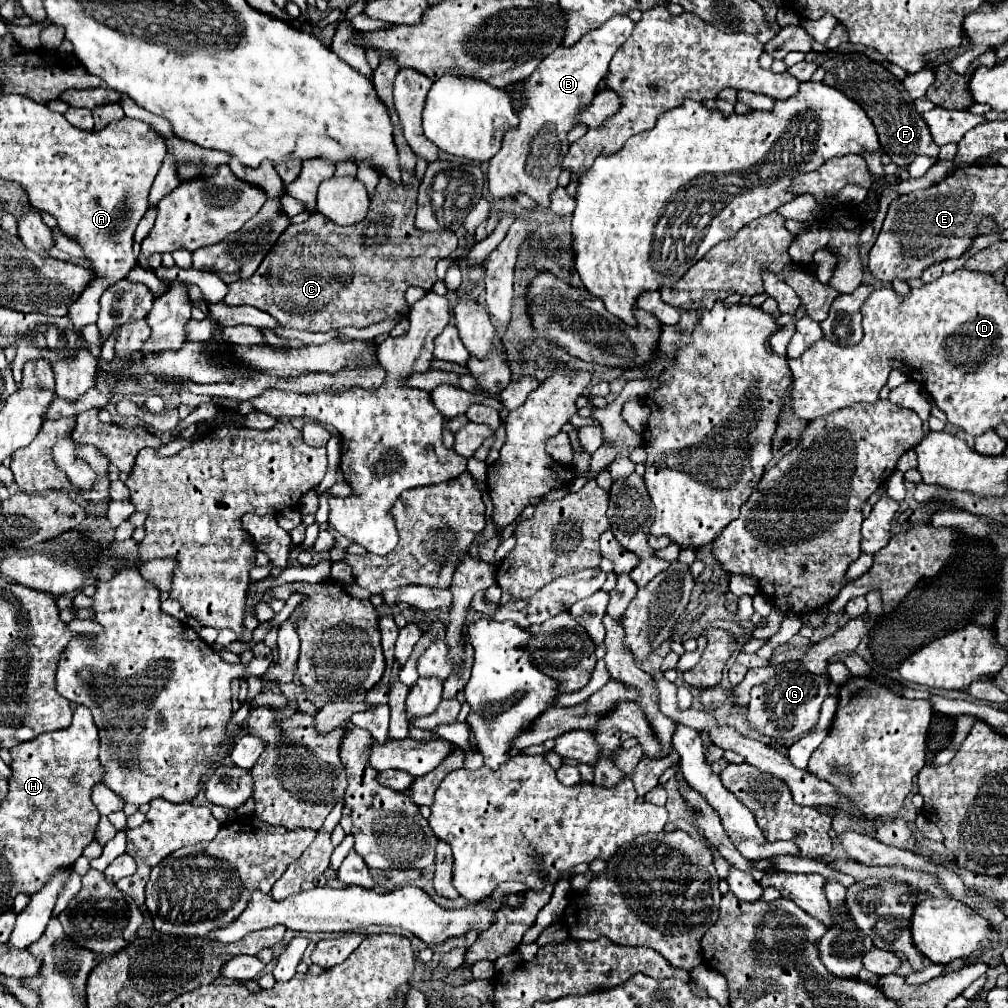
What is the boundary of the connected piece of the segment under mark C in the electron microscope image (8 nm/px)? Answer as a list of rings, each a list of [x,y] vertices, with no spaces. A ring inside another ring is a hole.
[[[382,59],[380,67],[376,69],[372,83],[380,95],[380,99],[386,103],[390,111],[390,119],[394,125],[394,141],[400,155],[400,169],[402,169],[402,183],[394,185],[390,179],[380,179],[376,193],[370,201],[370,209],[364,221],[360,221],[354,227],[340,227],[334,225],[330,219],[326,219],[320,213],[314,213],[308,221],[300,225],[290,225],[280,239],[274,243],[270,253],[264,257],[262,265],[256,269],[256,273],[248,279],[238,279],[228,285],[228,295],[224,299],[226,305],[250,305],[260,311],[270,313],[280,325],[290,329],[302,329],[302,331],[332,331],[340,327],[368,327],[382,319],[394,319],[398,313],[408,313],[408,305],[404,299],[404,293],[408,287],[418,285],[426,291],[432,289],[436,283],[436,263],[440,259],[450,257],[458,249],[458,237],[452,231],[440,231],[440,233],[426,233],[414,227],[414,213],[416,213],[416,197],[418,197],[418,179],[414,175],[416,157],[412,155],[410,145],[406,143],[400,127],[400,119],[392,105],[392,83],[398,73],[398,65],[394,59]]]

